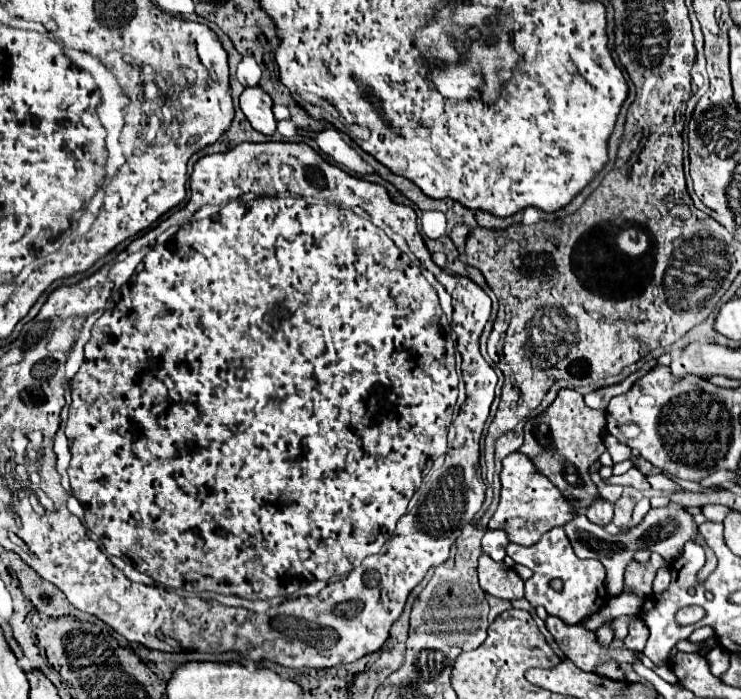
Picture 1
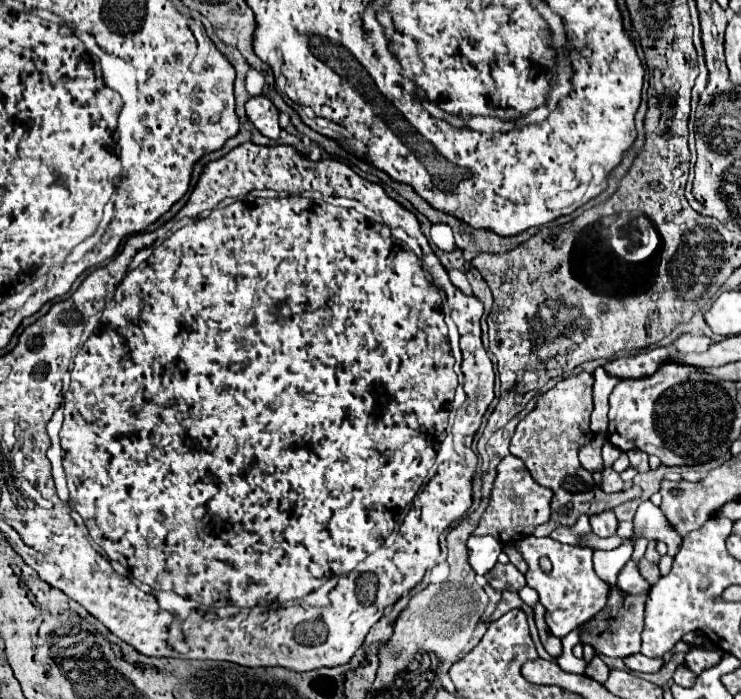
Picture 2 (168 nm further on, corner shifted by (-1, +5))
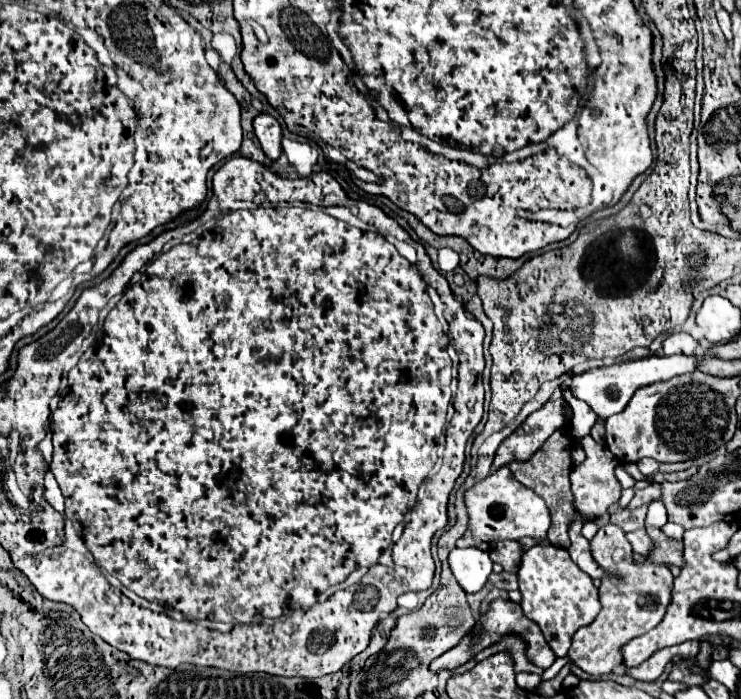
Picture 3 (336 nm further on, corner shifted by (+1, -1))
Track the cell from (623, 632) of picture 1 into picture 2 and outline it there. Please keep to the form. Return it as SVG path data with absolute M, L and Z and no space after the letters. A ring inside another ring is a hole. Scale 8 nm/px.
M595 653L594 658L589 662L585 674L592 679L604 683L609 676L610 669L601 660L600 655Z

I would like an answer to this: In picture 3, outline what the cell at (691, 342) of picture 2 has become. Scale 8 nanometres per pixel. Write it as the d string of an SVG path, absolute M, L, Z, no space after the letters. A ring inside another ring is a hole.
M676 332L670 334L664 340L664 354L672 356L672 354L684 354L684 356L694 356L700 352L700 344L686 332Z

